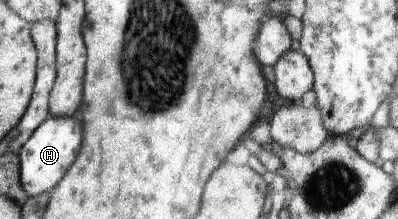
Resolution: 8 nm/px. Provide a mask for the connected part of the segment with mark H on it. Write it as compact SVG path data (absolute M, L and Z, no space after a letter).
M72 117L46 118L18 152L21 182L28 196L38 196L52 191L72 162L78 158L83 139L83 126Z

